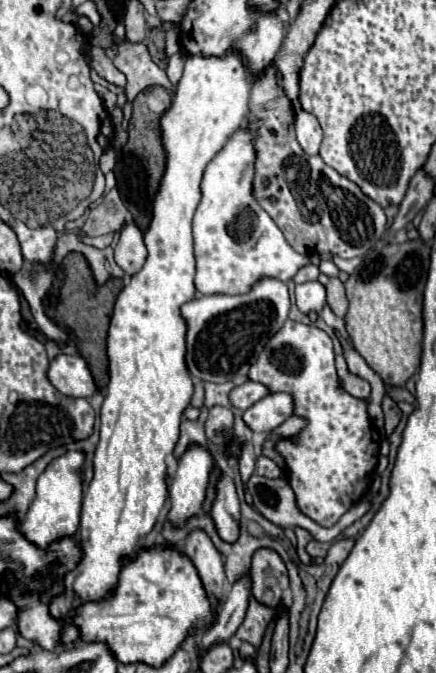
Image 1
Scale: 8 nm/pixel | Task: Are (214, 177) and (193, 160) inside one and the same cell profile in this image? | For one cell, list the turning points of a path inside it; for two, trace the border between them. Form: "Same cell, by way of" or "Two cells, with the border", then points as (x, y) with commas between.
Two cells, with the border (192, 227), (198, 203), (201, 202), (202, 198), (201, 182), (205, 168), (223, 149), (229, 136), (237, 128), (240, 128)

